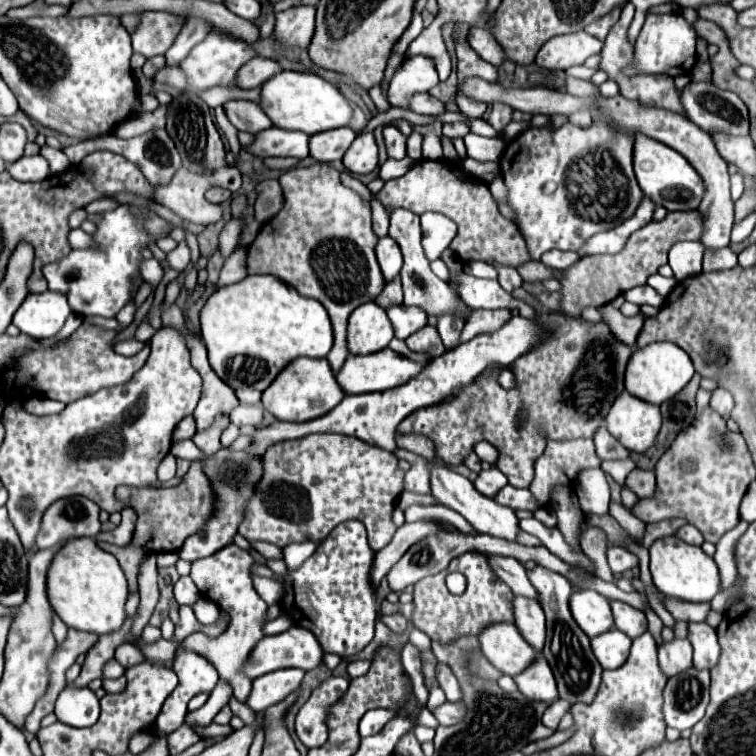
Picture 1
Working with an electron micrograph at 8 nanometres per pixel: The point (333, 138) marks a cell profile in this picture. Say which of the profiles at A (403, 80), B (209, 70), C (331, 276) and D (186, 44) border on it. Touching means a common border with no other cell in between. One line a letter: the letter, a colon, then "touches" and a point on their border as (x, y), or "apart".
A: apart
B: apart
C: touches (321, 161)
D: apart

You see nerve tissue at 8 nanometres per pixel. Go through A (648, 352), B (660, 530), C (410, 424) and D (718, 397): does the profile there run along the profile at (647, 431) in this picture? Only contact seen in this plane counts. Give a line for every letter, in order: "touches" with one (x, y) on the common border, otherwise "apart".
A: touches (641, 398)
B: apart
C: touches (611, 404)
D: apart

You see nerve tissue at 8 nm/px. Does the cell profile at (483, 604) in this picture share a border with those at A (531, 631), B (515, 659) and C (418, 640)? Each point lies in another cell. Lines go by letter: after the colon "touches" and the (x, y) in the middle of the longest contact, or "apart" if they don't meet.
A: touches (512, 608)
B: touches (494, 623)
C: touches (422, 631)

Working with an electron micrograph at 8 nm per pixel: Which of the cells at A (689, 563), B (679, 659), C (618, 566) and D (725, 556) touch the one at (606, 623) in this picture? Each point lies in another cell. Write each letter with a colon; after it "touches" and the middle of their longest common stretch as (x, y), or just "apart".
A: apart
B: apart
C: apart
D: apart

